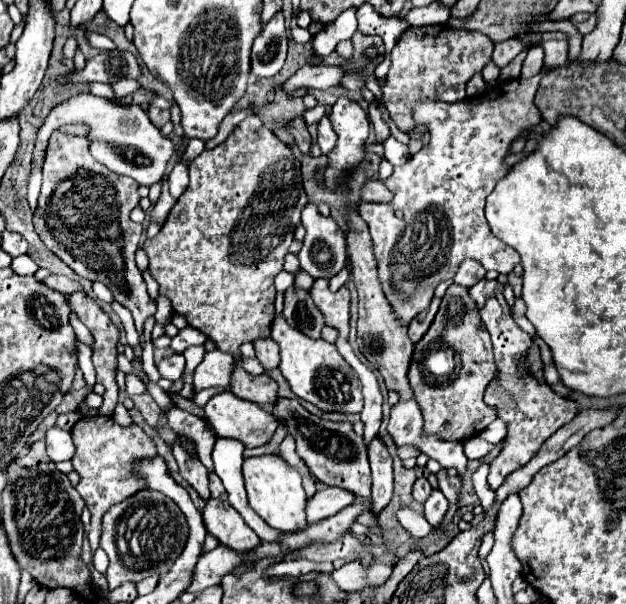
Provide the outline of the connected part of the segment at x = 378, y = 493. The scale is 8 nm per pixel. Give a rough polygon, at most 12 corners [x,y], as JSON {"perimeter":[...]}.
{"perimeter":[[372,440],[372,508],[378,516],[394,496],[392,458]]}

